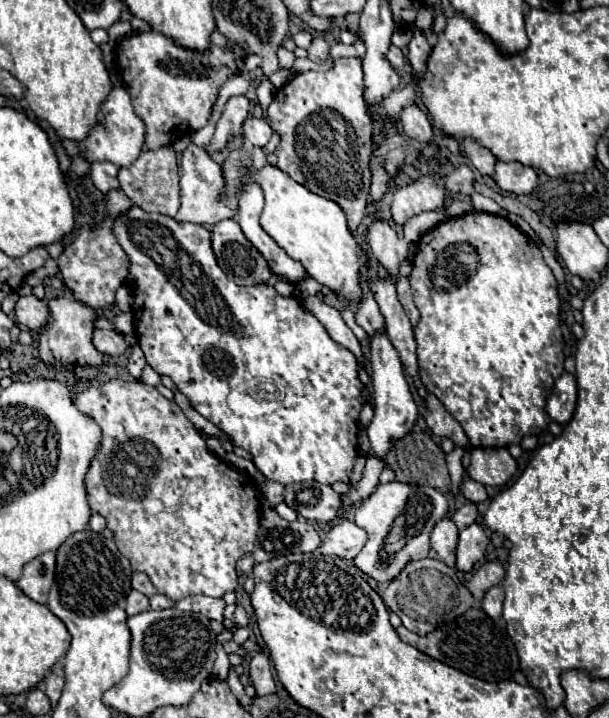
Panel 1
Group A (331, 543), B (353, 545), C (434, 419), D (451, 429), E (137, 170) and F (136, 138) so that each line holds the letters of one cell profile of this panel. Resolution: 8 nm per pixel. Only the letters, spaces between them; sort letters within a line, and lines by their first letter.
A B
C D
E
F

